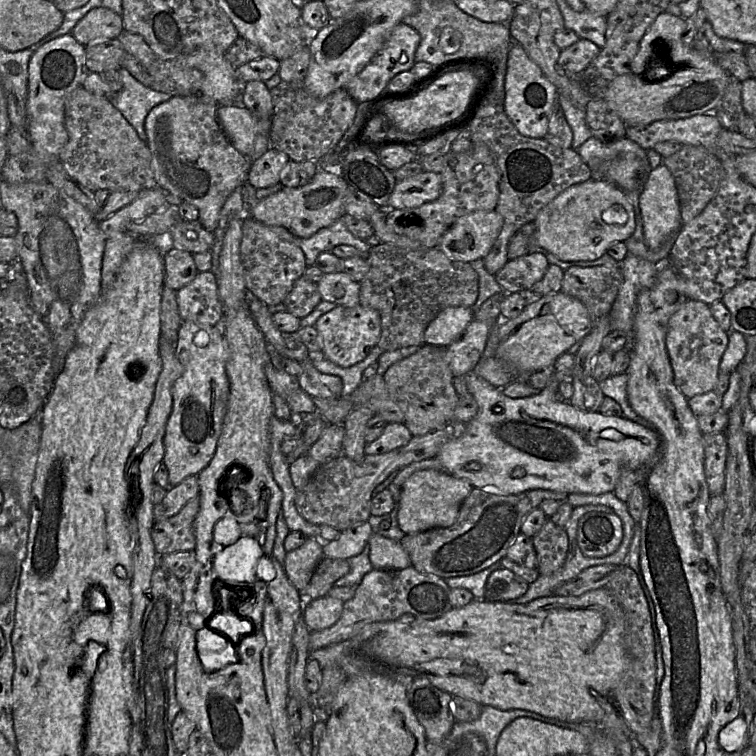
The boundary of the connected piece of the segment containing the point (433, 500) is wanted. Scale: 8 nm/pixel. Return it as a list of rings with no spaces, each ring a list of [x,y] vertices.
[[[435,469],[419,470],[402,485],[397,515],[399,528],[407,534],[415,534],[433,528],[453,525],[459,509],[473,486],[465,479]]]

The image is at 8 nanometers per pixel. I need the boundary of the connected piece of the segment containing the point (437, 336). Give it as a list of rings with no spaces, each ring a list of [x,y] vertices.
[[[447,307],[429,323],[424,332],[424,343],[448,346],[473,320],[471,307]]]

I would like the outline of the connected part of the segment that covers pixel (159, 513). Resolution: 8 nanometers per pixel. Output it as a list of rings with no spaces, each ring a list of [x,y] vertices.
[[[188,476],[179,484],[167,490],[165,497],[154,505],[154,523],[176,515],[183,506],[199,495],[199,483],[197,476]]]

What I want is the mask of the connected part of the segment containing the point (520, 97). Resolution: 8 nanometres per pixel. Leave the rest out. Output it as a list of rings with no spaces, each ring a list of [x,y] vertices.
[[[511,38],[505,75],[504,111],[518,132],[530,138],[544,138],[553,106],[557,101],[557,88],[543,74],[520,44]]]

